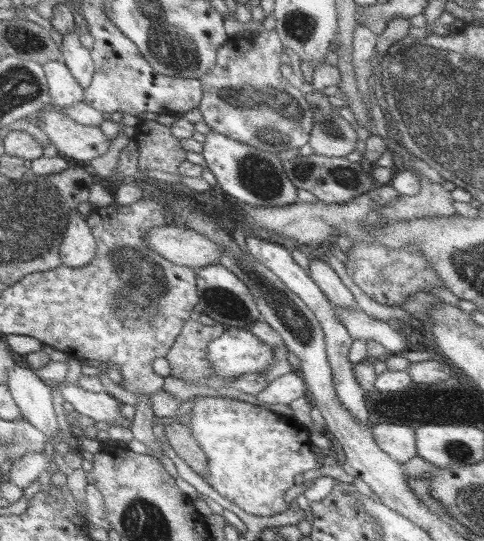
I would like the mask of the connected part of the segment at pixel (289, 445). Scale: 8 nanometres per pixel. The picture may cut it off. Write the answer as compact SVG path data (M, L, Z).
M195 397L192 400L193 409L185 421L207 458L206 470L202 475L204 482L249 515L266 518L288 509L283 496L287 489L293 487L295 476L318 467L317 458L311 452L309 429L289 416L229 397Z

